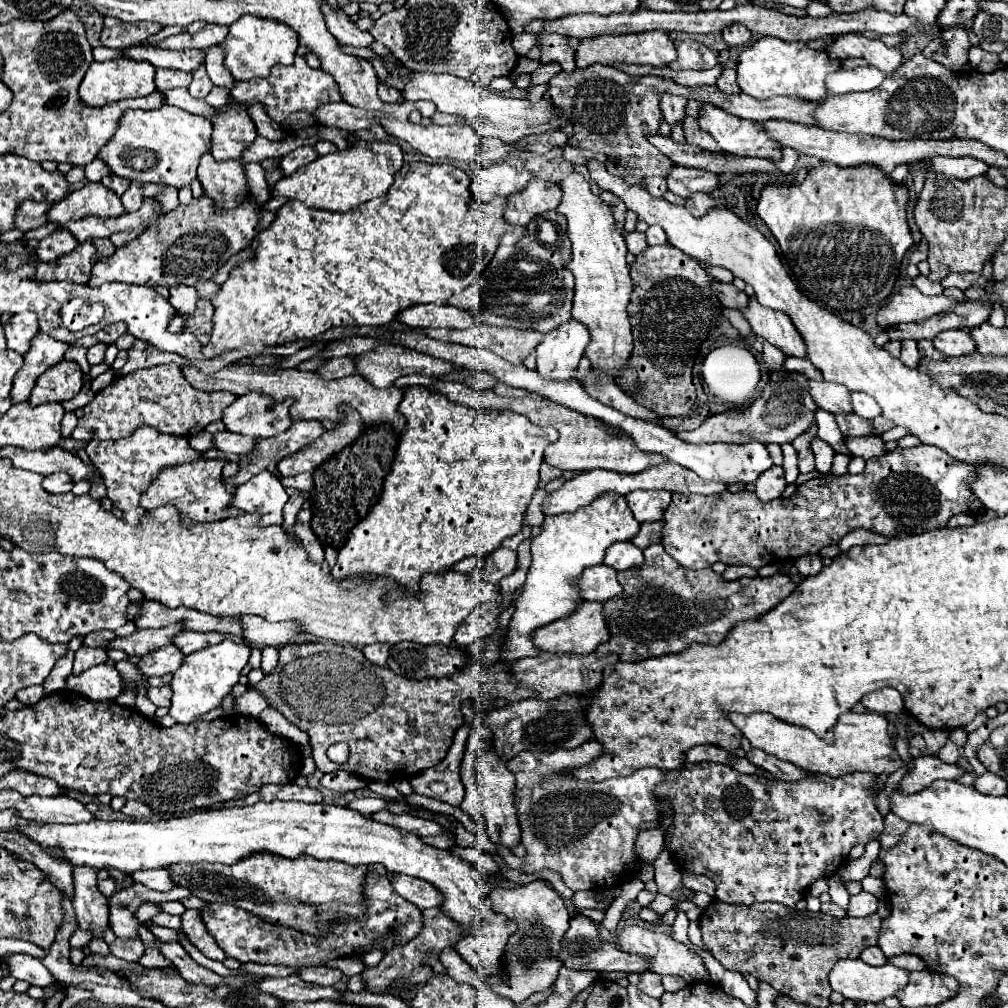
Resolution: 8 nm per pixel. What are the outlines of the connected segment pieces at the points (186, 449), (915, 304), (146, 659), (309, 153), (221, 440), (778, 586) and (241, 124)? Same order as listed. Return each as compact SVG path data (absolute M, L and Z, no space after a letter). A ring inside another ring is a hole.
M150 425L136 429L132 437L126 437L120 441L90 441L86 447L86 453L92 459L92 463L98 467L98 471L104 475L106 491L108 491L108 497L114 501L114 507L124 511L124 521L128 521L130 525L140 525L142 517L148 513L140 505L140 497L144 489L152 485L152 481L158 477L162 469L202 459L202 453L192 449L188 439L160 433Z
M914 285L902 287L900 293L892 295L884 307L876 313L876 321L882 329L888 329L896 323L920 323L926 321L932 315L946 313L960 305L960 301L946 297L946 295L936 295L928 297L922 295Z
M168 645L164 649L156 649L150 655L144 655L142 661L138 663L138 669L146 675L166 675L166 673L174 673L176 669L180 669L182 661L184 661L184 653L180 653L180 649L176 649L176 645Z
M304 145L304 147L298 147L294 151L290 151L288 155L284 155L278 163L278 169L284 173L284 175L292 175L294 171L298 171L300 167L312 163L314 159L318 157L318 153L314 151L314 147L310 145Z
M218 433L214 435L214 443L216 443L216 449L224 451L224 453L248 453L254 449L254 443L256 439L254 437L248 437L248 435L240 435L240 433Z
M662 543L644 549L644 557L646 561L640 569L618 573L624 593L604 603L610 641L596 649L598 653L616 653L626 663L680 653L692 643L720 645L738 623L762 617L796 589L788 575L726 581L712 569L684 569L668 557Z
M224 105L222 109L222 113L212 117L214 131L210 153L216 161L242 159L242 153L256 139L256 127L244 111L244 105Z

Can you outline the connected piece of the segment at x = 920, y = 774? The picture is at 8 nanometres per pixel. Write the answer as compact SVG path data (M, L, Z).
M916 757L914 767L906 771L902 781L898 783L898 791L904 795L912 795L924 787L928 787L936 779L956 779L964 773L958 765L942 763L938 757Z

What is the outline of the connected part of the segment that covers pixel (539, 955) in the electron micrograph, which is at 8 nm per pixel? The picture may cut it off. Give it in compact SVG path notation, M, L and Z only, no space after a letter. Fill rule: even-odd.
M532 881L526 885L514 885L504 889L490 891L492 909L502 913L506 919L516 921L518 933L510 937L504 957L500 961L500 975L488 977L488 987L500 995L508 997L514 1005L520 1005L536 991L546 991L556 981L558 969L564 965L556 961L556 953L560 953L560 945L564 933L568 931L570 915L562 897L546 883L546 881Z

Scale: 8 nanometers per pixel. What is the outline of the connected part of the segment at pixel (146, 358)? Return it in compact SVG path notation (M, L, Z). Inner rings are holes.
M136 341L132 349L128 349L128 361L126 365L118 371L118 375L128 375L134 373L138 369L146 369L146 367L154 367L160 363L176 363L179 367L190 366L190 363L176 353L169 353L152 349L152 345L144 343L144 341Z

